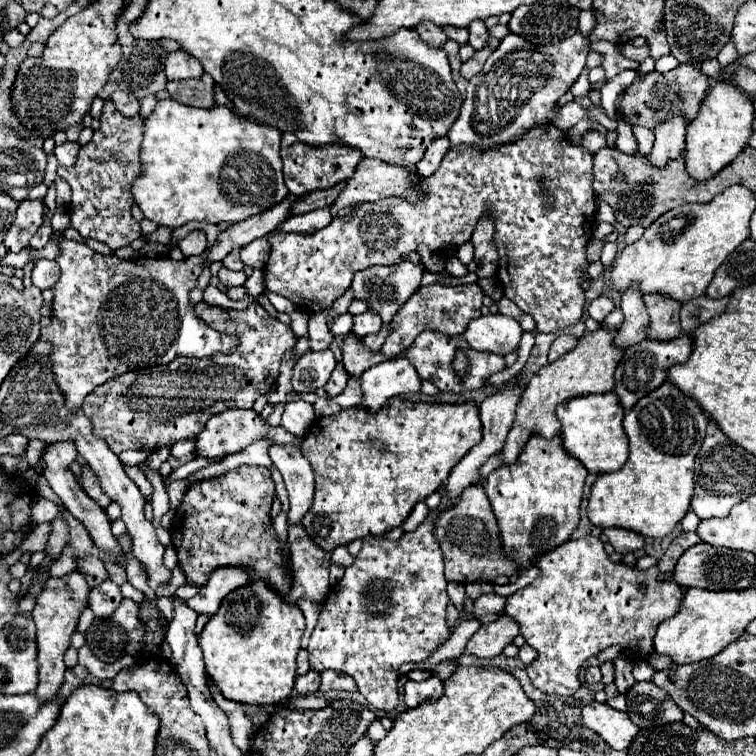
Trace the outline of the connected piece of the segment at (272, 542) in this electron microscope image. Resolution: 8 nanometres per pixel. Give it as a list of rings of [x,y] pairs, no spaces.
[[[248,464],[218,478],[192,484],[186,490],[170,526],[172,546],[178,552],[180,568],[188,582],[206,584],[214,568],[244,566],[252,572],[250,582],[266,580],[274,590],[286,594],[290,590],[290,578],[286,578],[282,564],[284,556],[270,522],[274,496],[276,490],[270,470]]]

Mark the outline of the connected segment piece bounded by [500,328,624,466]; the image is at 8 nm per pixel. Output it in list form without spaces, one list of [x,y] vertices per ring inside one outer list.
[[[598,328],[592,334],[586,334],[580,338],[580,344],[564,354],[562,358],[558,358],[552,364],[542,366],[528,382],[524,396],[518,404],[516,410],[516,418],[514,418],[514,426],[506,438],[506,444],[502,448],[502,466],[508,466],[512,462],[518,460],[522,448],[526,446],[528,438],[538,434],[542,438],[554,438],[560,430],[560,422],[556,420],[556,406],[564,400],[570,400],[574,396],[586,396],[592,392],[610,392],[614,388],[614,370],[616,364],[620,362],[624,350],[616,348],[612,344],[614,338],[614,330],[604,330]]]

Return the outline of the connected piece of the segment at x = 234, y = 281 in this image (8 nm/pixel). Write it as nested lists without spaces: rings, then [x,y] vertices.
[[[220,268],[218,278],[222,282],[224,288],[232,288],[232,286],[242,286],[246,282],[246,274],[244,272],[230,272],[228,268]]]

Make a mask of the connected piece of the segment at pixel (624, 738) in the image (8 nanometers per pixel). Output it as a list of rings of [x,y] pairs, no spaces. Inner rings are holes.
[[[596,700],[582,708],[582,722],[614,750],[626,750],[636,736],[636,730],[640,730],[630,722],[626,712],[614,710],[608,704],[600,704]]]

